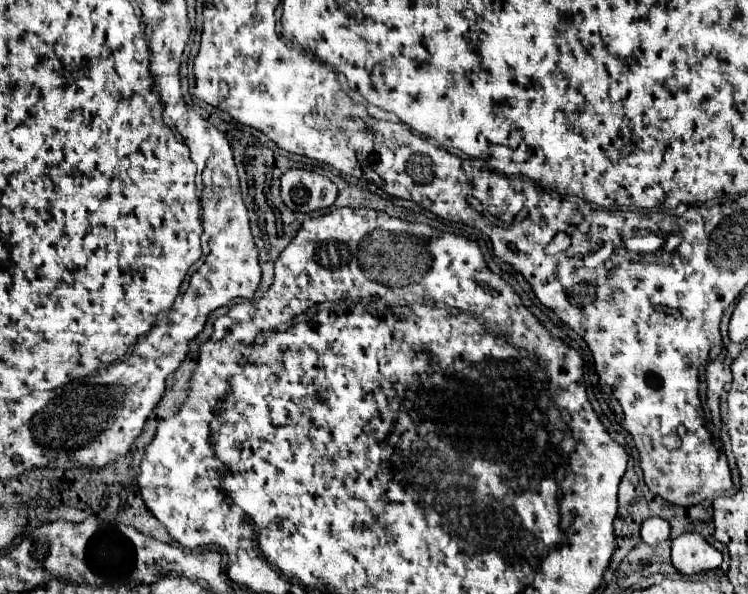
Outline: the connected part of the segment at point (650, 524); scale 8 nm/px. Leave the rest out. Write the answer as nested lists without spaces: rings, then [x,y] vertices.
[[[650,516],[648,520],[642,522],[642,540],[646,544],[660,544],[668,540],[670,536],[670,524],[664,518]]]

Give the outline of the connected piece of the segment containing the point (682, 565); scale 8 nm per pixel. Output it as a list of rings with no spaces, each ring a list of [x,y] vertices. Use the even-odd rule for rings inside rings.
[[[686,532],[672,540],[672,564],[682,574],[698,574],[718,568],[722,554],[700,534]]]

